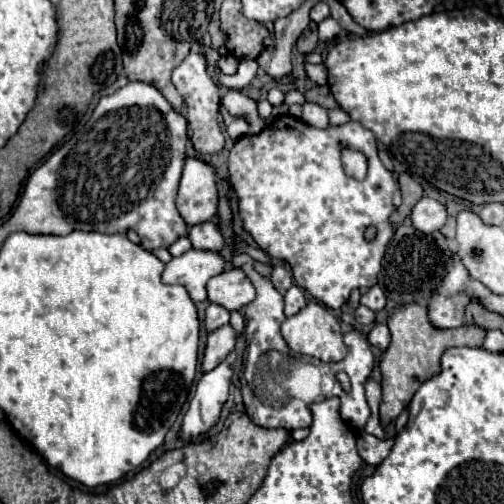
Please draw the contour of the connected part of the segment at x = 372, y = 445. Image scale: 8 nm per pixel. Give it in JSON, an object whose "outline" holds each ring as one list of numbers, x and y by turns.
{"outline":[[359,429,359,435,357,435,357,451,361,459,371,465,379,465,389,455,393,443,395,443,395,437,379,439,375,435,365,433,363,429]]}

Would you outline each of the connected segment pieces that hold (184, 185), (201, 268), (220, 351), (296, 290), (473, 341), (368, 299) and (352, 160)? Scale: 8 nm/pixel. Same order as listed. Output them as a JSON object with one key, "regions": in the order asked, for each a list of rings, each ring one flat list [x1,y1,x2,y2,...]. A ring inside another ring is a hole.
{"regions":[[[187,157,179,183,177,209,187,225,209,221,217,215,217,171,209,163]],[[189,249,187,253,173,257,165,271,163,281,165,283,179,283,183,285,193,301,207,299,207,281,213,275,219,275,225,269,225,259,217,251,201,251,201,249]],[[231,323,211,331,207,337,207,347,205,347,203,371,215,369,215,365,219,365,219,361,223,361,223,357,227,357,235,349,235,343,237,343,237,333,231,327]],[[293,285,293,287,285,293,285,315,291,317,291,315,299,313,305,305,307,305,307,301,305,301,305,295,303,295,301,287]],[[403,305,393,309,393,313,387,319,389,331,391,331,391,345,381,357,381,387,383,387,383,401,381,401,381,421,383,425,393,421,411,401,413,393,423,385,429,377,439,373,439,359,443,351,449,347,481,347,487,331,479,325,473,325,469,329,467,325,457,329,437,329,429,321,429,309,425,305]],[[373,285,369,291,365,291,365,293,361,295,361,303,367,305,369,309,373,309,373,311,381,311,381,309,385,307,385,303,387,303,387,297,385,297,385,293,379,289,379,285]],[[343,147,341,159,343,159,343,169,349,177,355,177,355,179,367,177,367,157,365,157,365,153,355,151,351,147]]]}

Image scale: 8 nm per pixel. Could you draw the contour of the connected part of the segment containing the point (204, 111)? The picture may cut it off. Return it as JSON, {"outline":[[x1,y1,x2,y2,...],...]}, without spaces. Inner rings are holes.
{"outline":[[191,53,179,67,173,71,173,85,183,95,187,105,187,123,191,129,191,143,201,153,217,153,225,147,225,137,217,123,219,115,219,87,207,75,207,63,201,53]]}

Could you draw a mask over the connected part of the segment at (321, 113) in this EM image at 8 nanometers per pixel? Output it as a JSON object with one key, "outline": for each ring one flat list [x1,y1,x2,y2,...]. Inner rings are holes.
{"outline":[[305,103,303,105,303,121,307,121,309,125,315,125,319,129,327,129,329,125,329,117,327,117,327,109,317,105,317,103]]}

